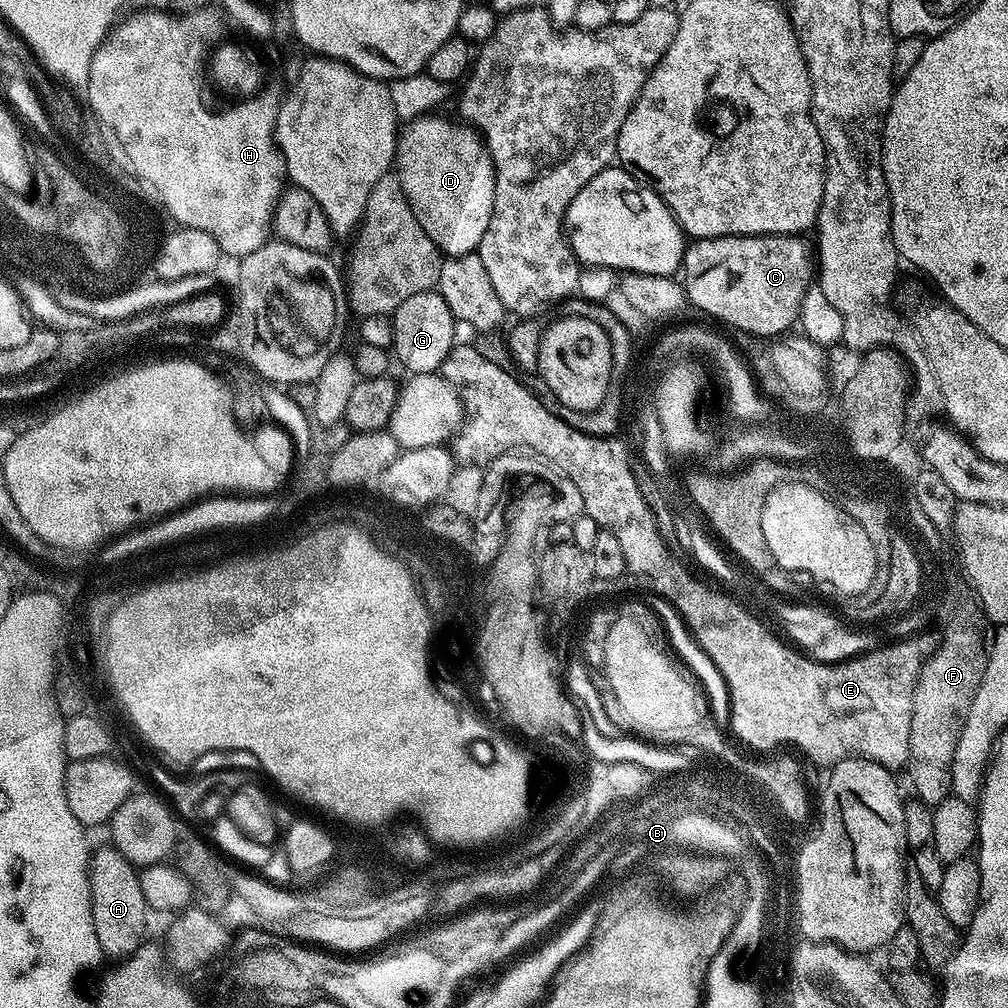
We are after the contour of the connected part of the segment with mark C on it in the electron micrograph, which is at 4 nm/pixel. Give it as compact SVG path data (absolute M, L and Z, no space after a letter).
M799 235L795 236L715 236L709 240L693 239L684 249L684 263L682 265L682 283L687 303L692 304L700 312L737 328L740 332L749 332L752 336L764 336L762 338L776 338L789 331L791 324L797 323L800 315L800 306L804 291L808 288L810 277L808 277L808 248L803 244Z

